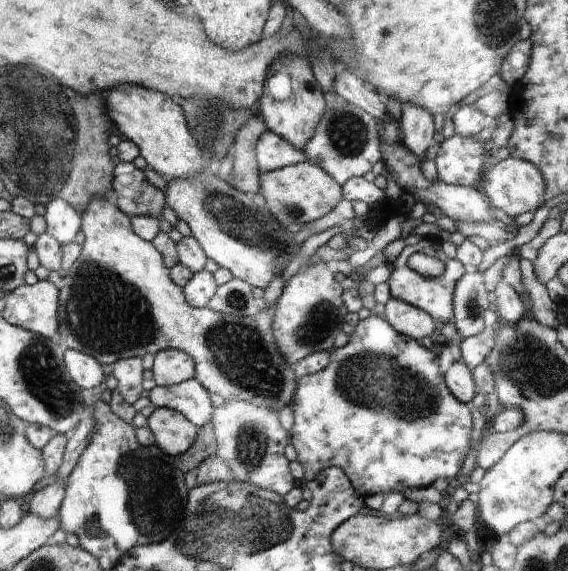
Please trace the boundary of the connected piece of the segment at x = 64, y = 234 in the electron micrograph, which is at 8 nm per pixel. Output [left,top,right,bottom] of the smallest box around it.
[46,198,83,245]

